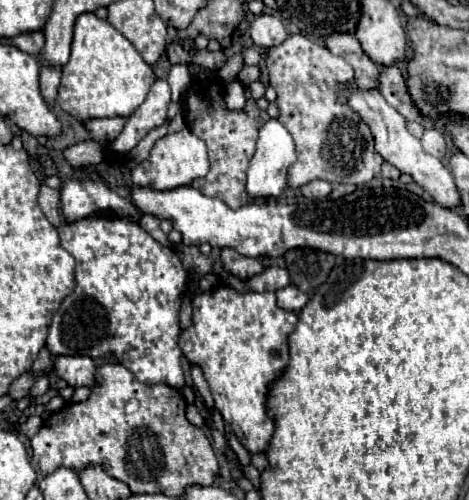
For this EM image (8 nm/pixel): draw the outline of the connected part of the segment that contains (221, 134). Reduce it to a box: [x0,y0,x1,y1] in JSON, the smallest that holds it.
[182,78,270,208]

